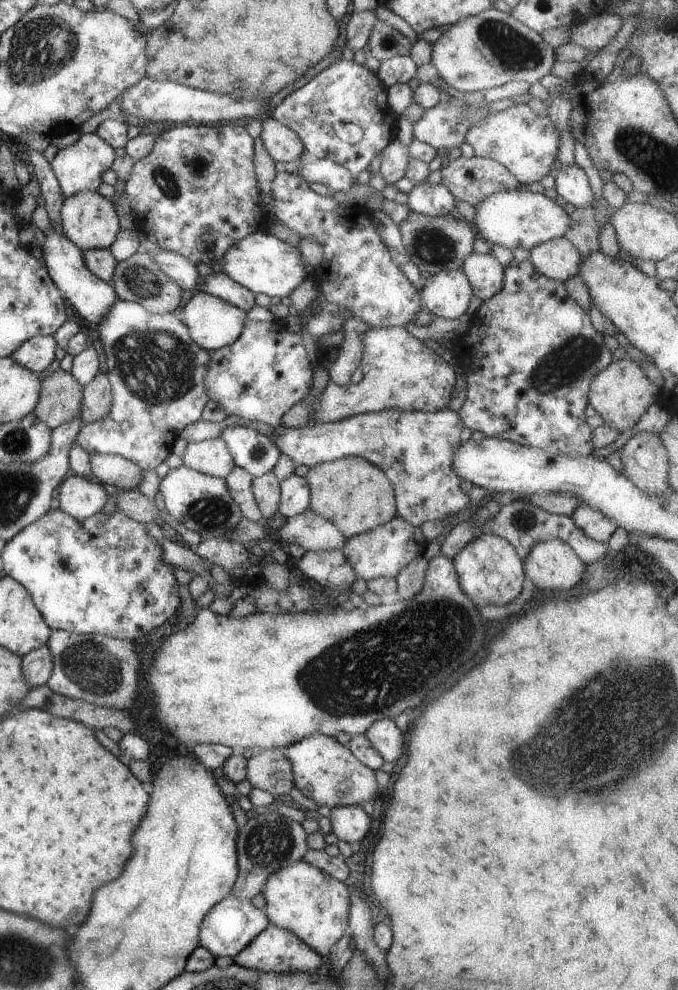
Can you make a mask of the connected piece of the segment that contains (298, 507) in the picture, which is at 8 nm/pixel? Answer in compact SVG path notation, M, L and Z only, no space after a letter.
M294 473L280 482L280 488L279 516L288 519L309 509L311 496L305 478Z

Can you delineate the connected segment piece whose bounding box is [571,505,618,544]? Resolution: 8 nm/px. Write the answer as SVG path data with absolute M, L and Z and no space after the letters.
M580 505L574 514L571 514L574 524L592 540L599 543L608 543L610 536L616 531L616 522L606 518L600 510L594 510L592 506Z

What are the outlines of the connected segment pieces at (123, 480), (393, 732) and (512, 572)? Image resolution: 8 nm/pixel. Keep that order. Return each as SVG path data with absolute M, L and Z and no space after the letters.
M90 454L90 468L95 480L109 489L126 491L137 488L141 468L132 460L112 454Z
M381 718L366 731L370 744L382 755L385 762L396 762L402 756L404 734L396 727L394 720Z
M480 533L453 558L461 589L476 605L486 604L505 605L524 588L524 564L511 542L504 538L488 533Z

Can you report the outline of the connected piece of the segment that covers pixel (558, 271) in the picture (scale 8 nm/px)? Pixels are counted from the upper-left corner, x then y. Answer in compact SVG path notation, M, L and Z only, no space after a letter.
M564 236L553 238L529 249L533 268L552 280L564 282L580 270L580 251Z

